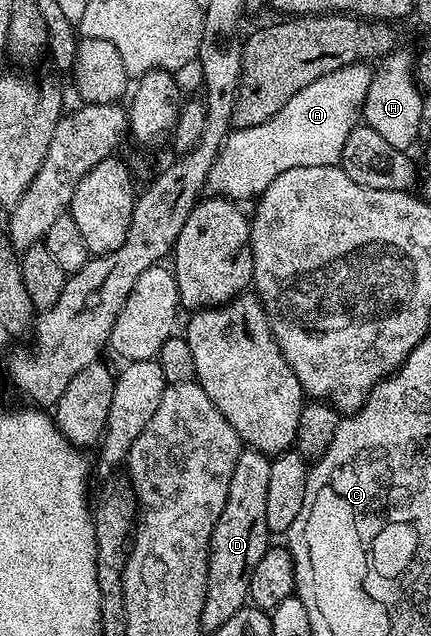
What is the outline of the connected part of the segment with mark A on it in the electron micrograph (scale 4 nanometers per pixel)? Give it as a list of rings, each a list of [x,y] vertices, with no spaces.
[[[355,63],[332,71],[304,87],[272,119],[256,127],[234,129],[218,150],[218,158],[208,171],[206,189],[214,195],[257,198],[284,171],[292,167],[324,167],[342,160],[344,139],[359,124],[363,105],[375,75],[366,63]]]

